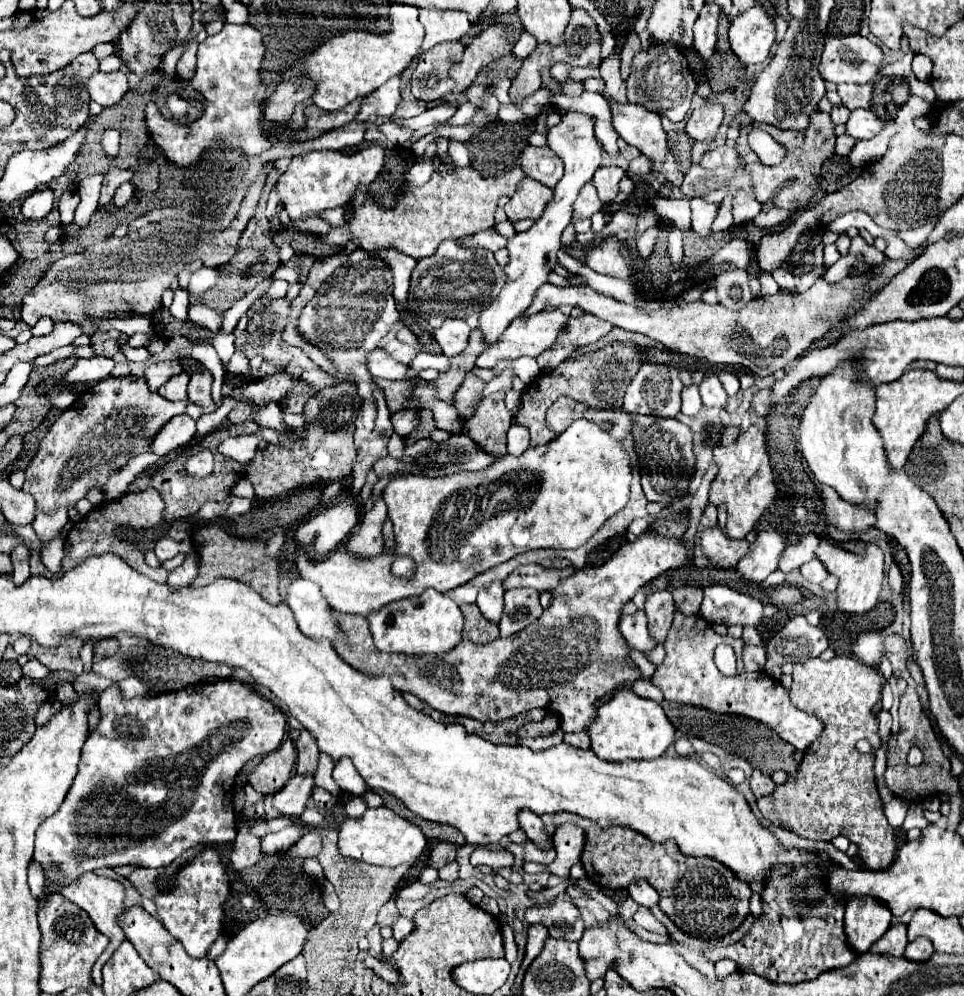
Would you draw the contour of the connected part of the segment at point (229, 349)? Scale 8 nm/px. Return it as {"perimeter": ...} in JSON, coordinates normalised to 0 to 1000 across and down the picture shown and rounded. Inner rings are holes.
{"perimeter":[[[241,330],[239,334],[234,334],[234,332],[226,332],[226,334],[222,336],[220,346],[222,346],[222,350],[226,352],[226,358],[228,358],[230,366],[237,364],[237,360],[241,358],[241,354],[243,354],[243,342],[245,342],[245,334],[243,334],[243,330]]]}

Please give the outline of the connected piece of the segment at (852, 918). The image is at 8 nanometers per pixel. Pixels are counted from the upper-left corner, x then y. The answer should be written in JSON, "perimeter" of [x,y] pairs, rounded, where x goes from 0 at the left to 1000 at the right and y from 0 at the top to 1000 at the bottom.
{"perimeter":[[[902,899],[896,903],[882,903],[876,919],[876,933],[882,951],[892,959],[898,957],[902,949],[919,937],[923,923],[923,913],[917,907],[911,907],[911,903],[902,903]]]}

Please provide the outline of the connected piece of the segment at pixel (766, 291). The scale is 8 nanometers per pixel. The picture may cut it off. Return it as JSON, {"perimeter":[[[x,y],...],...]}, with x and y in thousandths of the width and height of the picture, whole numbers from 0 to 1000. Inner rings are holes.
{"perimeter":[[[788,274],[786,280],[788,280],[788,292],[784,294],[784,298],[795,298],[795,296],[801,296],[801,294],[805,294],[809,290],[807,284],[803,282],[801,274]]]}

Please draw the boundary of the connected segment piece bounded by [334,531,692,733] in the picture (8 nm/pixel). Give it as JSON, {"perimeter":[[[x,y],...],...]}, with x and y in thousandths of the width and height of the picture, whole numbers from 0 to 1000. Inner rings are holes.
{"perimeter":[[[670,533],[658,545],[647,545],[624,567],[595,571],[595,577],[583,581],[573,593],[571,609],[544,634],[502,648],[481,642],[471,654],[461,658],[425,660],[394,656],[388,650],[384,628],[378,619],[346,613],[355,634],[359,634],[359,642],[363,642],[363,646],[346,646],[346,652],[367,672],[380,678],[402,678],[413,694],[423,694],[465,718],[521,724],[554,710],[566,712],[575,706],[575,714],[587,726],[587,734],[608,734],[616,726],[620,704],[664,680],[664,674],[654,672],[649,666],[654,650],[641,636],[645,607],[678,579],[712,565],[716,557],[710,541],[693,541],[680,537],[680,533]]]}

